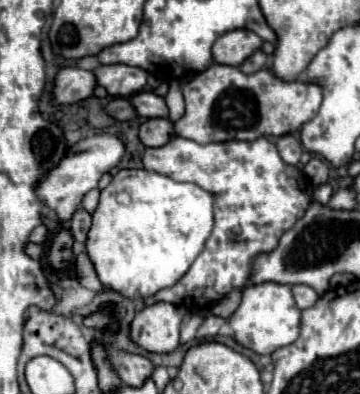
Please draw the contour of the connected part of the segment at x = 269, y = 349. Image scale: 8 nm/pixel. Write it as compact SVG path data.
M260 283L248 285L242 293L242 301L238 309L228 319L230 327L234 329L234 341L258 355L272 355L278 347L290 345L298 337L300 327L300 311L294 305L290 285L278 283Z

